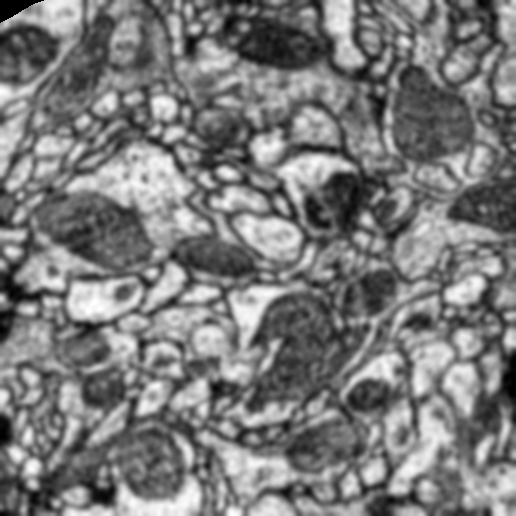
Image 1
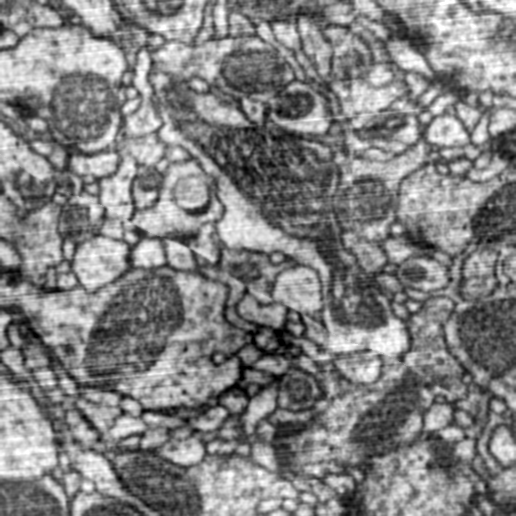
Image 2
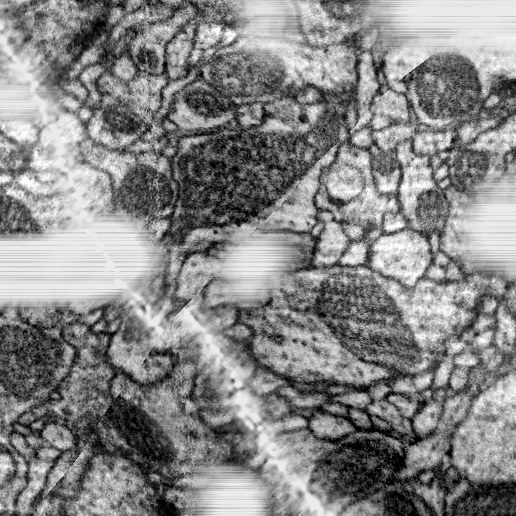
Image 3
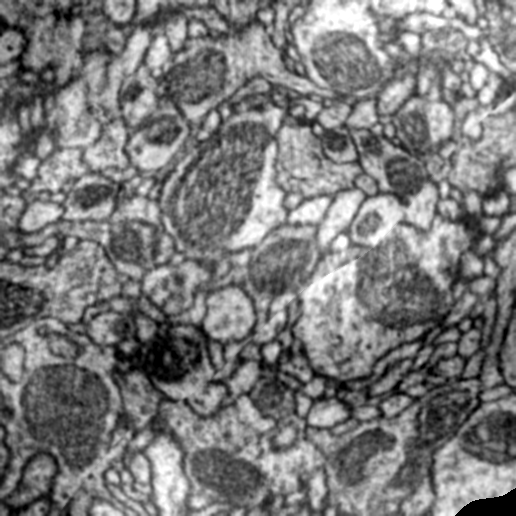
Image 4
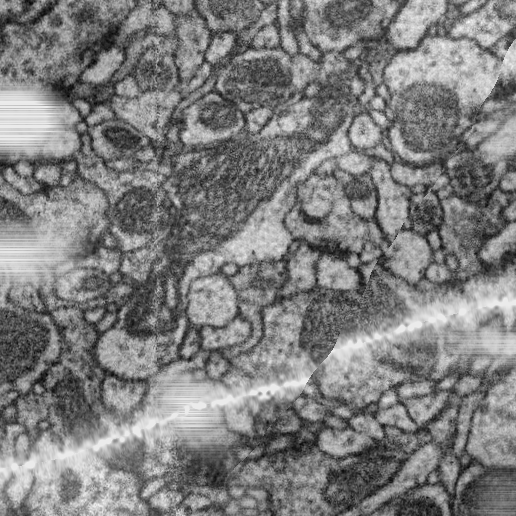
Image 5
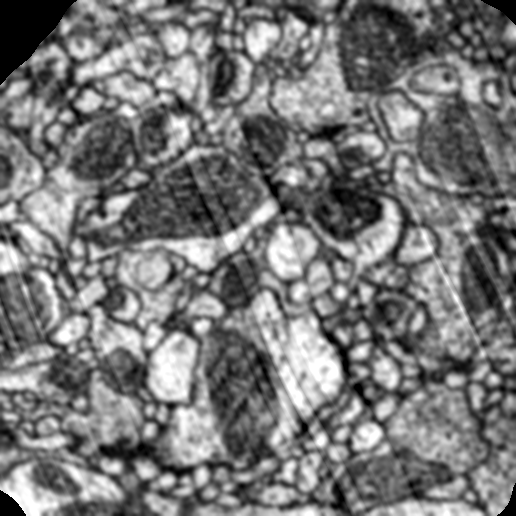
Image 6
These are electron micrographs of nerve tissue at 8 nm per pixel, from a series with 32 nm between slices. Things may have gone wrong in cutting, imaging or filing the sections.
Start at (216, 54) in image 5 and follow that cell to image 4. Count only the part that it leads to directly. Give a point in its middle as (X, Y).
(161, 53)

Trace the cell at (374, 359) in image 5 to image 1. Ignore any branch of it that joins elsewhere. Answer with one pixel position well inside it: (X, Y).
(118, 217)

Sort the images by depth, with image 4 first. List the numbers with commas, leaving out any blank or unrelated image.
4, 1, 6, 3, 2, 5

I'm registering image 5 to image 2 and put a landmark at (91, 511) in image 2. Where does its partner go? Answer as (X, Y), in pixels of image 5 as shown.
(431, 500)

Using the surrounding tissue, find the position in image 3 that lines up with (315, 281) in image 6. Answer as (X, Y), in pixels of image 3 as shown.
(221, 293)

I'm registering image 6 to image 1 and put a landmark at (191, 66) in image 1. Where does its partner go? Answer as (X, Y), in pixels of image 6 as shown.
(444, 358)

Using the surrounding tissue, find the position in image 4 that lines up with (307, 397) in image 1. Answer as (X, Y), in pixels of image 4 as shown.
(219, 128)

